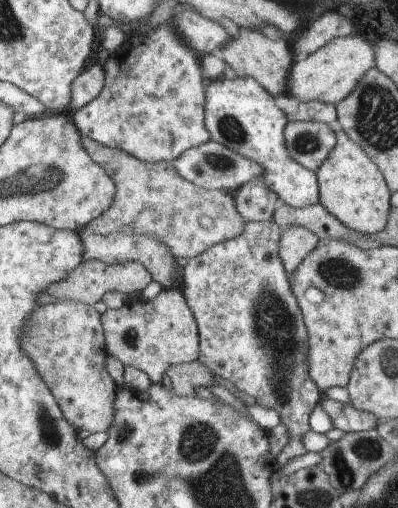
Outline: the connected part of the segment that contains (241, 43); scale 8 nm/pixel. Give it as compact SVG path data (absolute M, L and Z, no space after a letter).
M240 28L239 36L233 39L220 55L235 71L238 78L257 79L274 97L282 95L286 89L286 77L290 69L290 53L282 38L270 39L262 30Z

